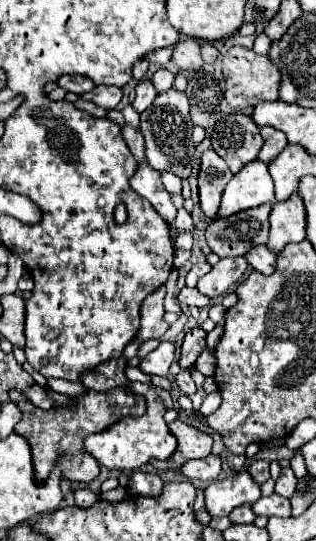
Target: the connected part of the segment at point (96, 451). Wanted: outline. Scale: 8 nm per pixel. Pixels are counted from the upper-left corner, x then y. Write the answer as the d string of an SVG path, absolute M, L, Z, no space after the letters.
M131 382L129 388L147 400L145 414L139 418L123 418L115 426L109 426L105 432L91 434L85 438L85 452L109 470L115 468L115 470L133 472L139 466L147 464L149 460L167 460L177 448L177 440L169 432L167 422L163 420L163 414L167 408L163 400L157 396L155 388L149 384L141 384L141 382Z

